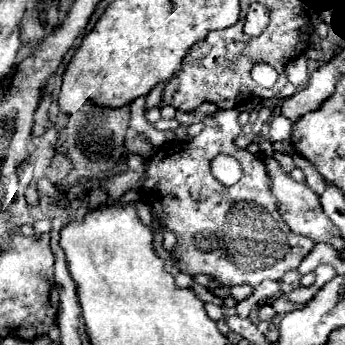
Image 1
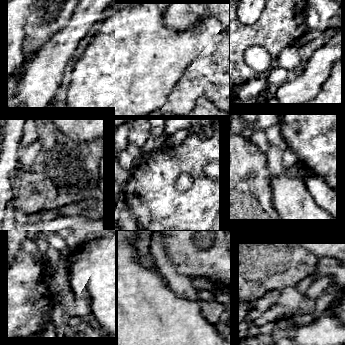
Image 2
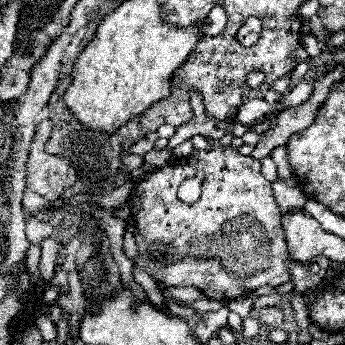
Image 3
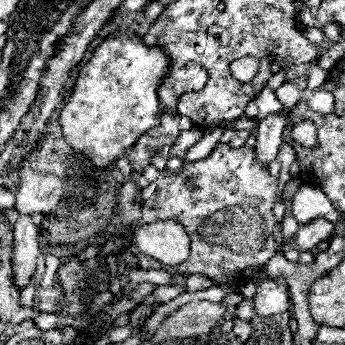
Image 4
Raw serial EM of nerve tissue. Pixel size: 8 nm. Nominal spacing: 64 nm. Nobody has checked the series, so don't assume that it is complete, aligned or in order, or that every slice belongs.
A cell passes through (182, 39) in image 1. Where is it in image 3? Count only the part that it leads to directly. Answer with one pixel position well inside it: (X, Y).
(130, 64)

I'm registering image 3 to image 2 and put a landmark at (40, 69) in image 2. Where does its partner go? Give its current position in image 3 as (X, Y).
(38, 66)

